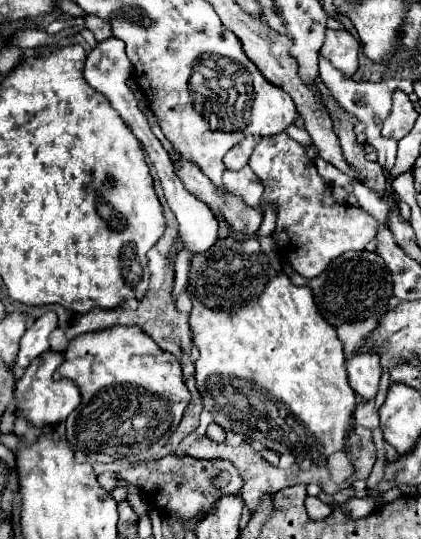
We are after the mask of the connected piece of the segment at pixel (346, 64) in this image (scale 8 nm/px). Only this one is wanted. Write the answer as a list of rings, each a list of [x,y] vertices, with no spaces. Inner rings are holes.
[[[327,30],[321,56],[351,80],[359,68],[359,48],[361,44],[347,30]]]

